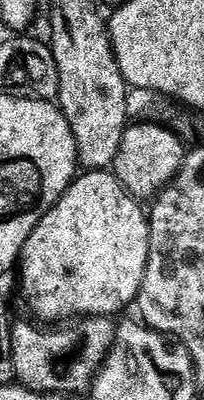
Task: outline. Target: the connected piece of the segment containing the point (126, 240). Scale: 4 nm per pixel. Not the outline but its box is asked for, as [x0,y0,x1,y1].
[17,169,151,321]

